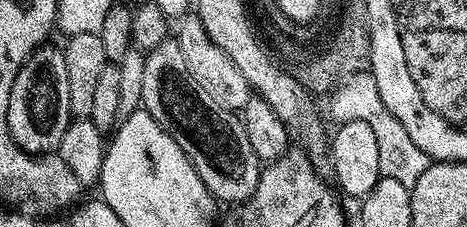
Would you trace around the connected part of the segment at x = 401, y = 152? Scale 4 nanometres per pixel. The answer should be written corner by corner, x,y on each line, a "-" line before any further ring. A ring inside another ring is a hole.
360,72
346,75
343,82
331,94
331,114
335,117
336,123
348,122
349,120
365,120
374,133
377,140
377,164
380,175
384,178
401,180
401,184
412,187
421,178
421,172
429,164
428,156
413,144
409,132
405,132
405,124
385,108
381,96
377,92
377,80
370,72

